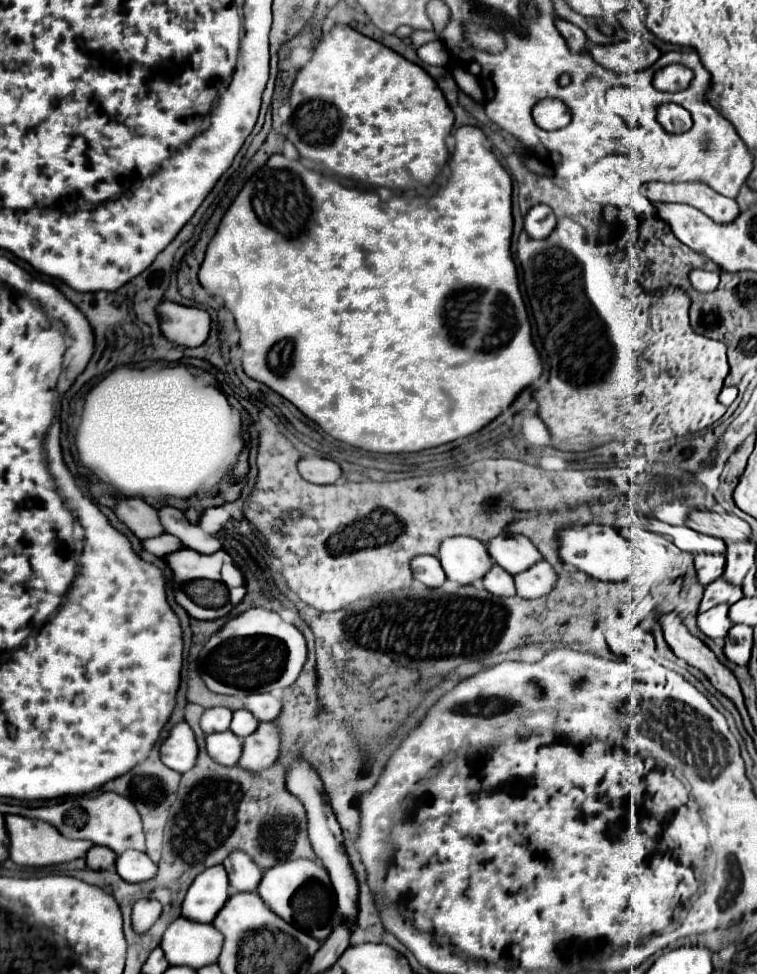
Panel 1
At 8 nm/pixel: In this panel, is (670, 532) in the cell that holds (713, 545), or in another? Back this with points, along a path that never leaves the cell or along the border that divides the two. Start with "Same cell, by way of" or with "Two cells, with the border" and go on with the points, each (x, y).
Same cell, by way of (691, 541)

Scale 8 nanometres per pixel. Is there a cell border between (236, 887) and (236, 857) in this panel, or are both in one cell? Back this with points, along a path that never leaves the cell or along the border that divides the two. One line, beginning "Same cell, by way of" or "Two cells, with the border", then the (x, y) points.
Same cell, by way of (242, 872)

